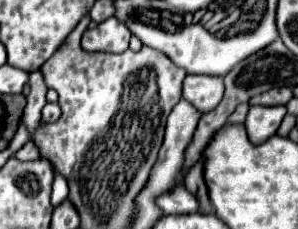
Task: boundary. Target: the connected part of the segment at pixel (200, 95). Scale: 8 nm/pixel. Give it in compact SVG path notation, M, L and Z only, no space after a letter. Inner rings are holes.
M188 74L184 80L182 98L194 104L200 112L214 110L224 94L222 76L196 76Z

